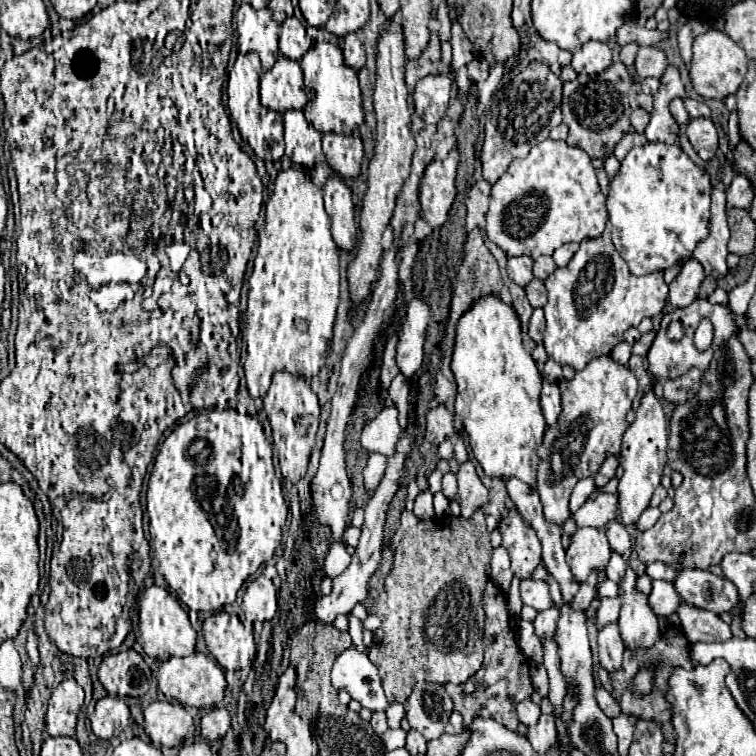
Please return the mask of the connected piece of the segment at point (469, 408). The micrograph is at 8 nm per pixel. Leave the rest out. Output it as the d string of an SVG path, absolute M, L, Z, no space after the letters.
M493 294L477 298L471 304L471 308L457 320L451 370L457 382L455 414L457 418L461 418L463 428L469 436L469 446L473 450L473 456L483 466L485 474L499 476L499 478L517 476L529 486L535 486L537 484L535 474L537 474L537 464L539 464L539 456L535 450L541 444L545 428L547 428L545 418L541 414L541 406L539 406L543 380L541 380L541 374L537 372L535 360L523 348L517 312Z

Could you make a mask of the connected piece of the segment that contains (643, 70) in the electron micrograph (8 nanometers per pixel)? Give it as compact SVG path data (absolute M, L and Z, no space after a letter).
M639 46L639 52L637 52L637 56L635 56L635 70L637 70L637 74L639 74L639 78L647 78L647 76L655 76L655 78L661 78L661 74L663 74L663 56L665 56L665 68L668 65L667 57L663 50L659 50L659 48L655 48L655 46Z

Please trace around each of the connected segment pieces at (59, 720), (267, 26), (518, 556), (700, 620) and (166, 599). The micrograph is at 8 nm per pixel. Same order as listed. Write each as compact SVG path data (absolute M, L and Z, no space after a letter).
M75 678L63 680L49 698L47 708L47 732L51 736L75 736L77 714L83 706L83 688Z
M241 4L241 8L235 14L237 22L237 44L239 52L257 52L263 64L263 72L273 68L273 62L279 56L277 50L277 36L279 36L279 24L273 20L271 10L253 10L249 4Z
M509 512L501 518L499 532L503 536L503 546L509 550L513 574L521 580L529 578L541 562L541 542L535 530L523 522L519 512Z
M683 604L679 606L679 618L683 634L689 642L727 642L731 634L731 626L725 624L717 614Z
M151 586L145 590L139 602L139 644L145 654L155 660L169 660L171 656L189 656L195 652L195 630L189 622L187 612L181 608L179 600L171 596L161 586Z

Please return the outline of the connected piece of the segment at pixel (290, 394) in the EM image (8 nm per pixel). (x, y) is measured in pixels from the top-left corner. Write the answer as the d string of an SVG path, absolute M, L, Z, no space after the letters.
M275 372L273 382L263 398L265 412L269 416L272 428L273 448L279 454L281 472L289 482L297 482L305 476L309 456L315 444L315 434L319 426L319 402L309 384L303 378L297 378L289 372Z

